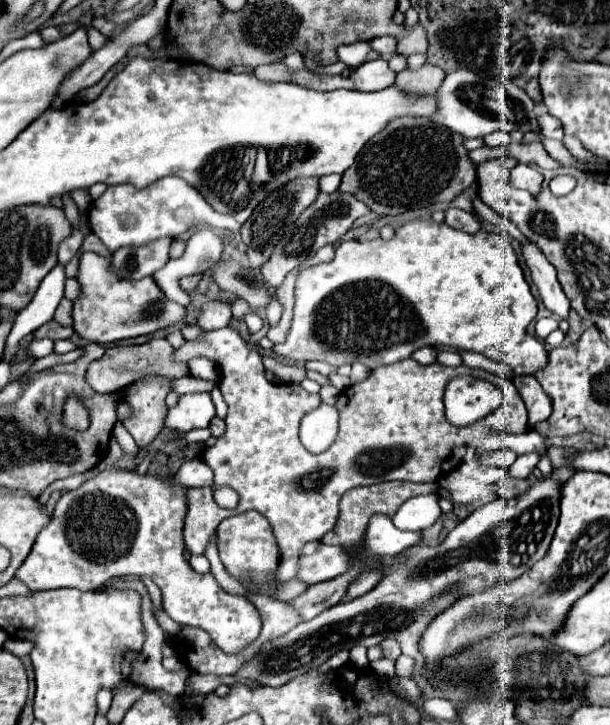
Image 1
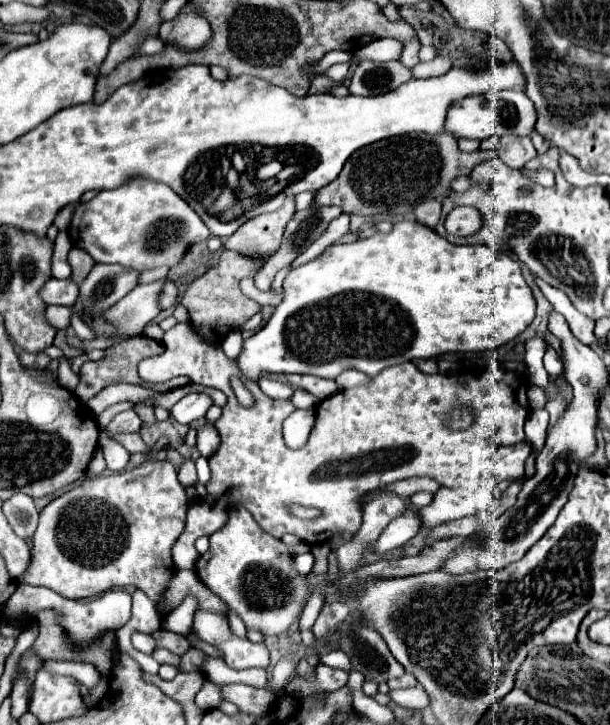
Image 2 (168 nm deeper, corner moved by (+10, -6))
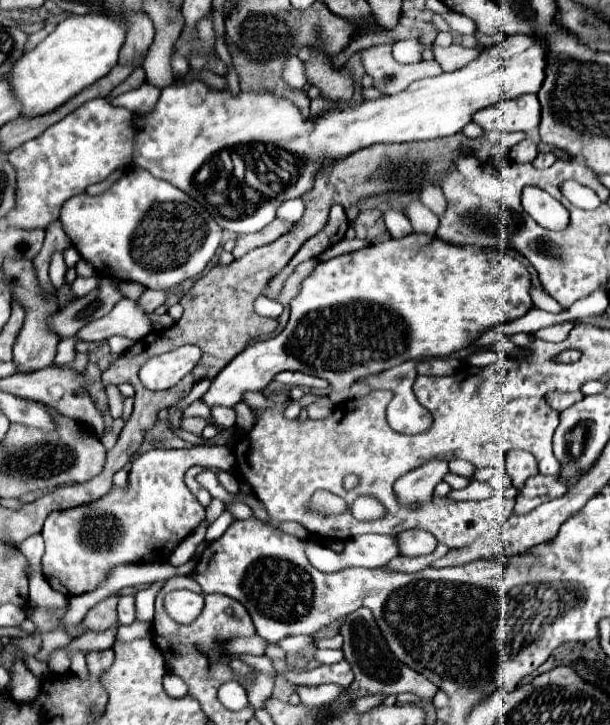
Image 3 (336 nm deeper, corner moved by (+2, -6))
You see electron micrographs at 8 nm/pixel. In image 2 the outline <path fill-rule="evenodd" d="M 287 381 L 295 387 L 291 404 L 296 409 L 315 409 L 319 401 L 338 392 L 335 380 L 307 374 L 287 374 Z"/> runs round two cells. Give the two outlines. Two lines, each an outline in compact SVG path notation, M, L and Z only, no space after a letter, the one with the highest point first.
M287 374L289 384L297 389L303 389L314 395L319 401L323 401L326 397L338 392L339 388L335 380L323 379L307 374Z
M295 388L290 403L294 404L296 409L315 409L317 408L319 399L316 399L316 397L308 393L308 391Z

